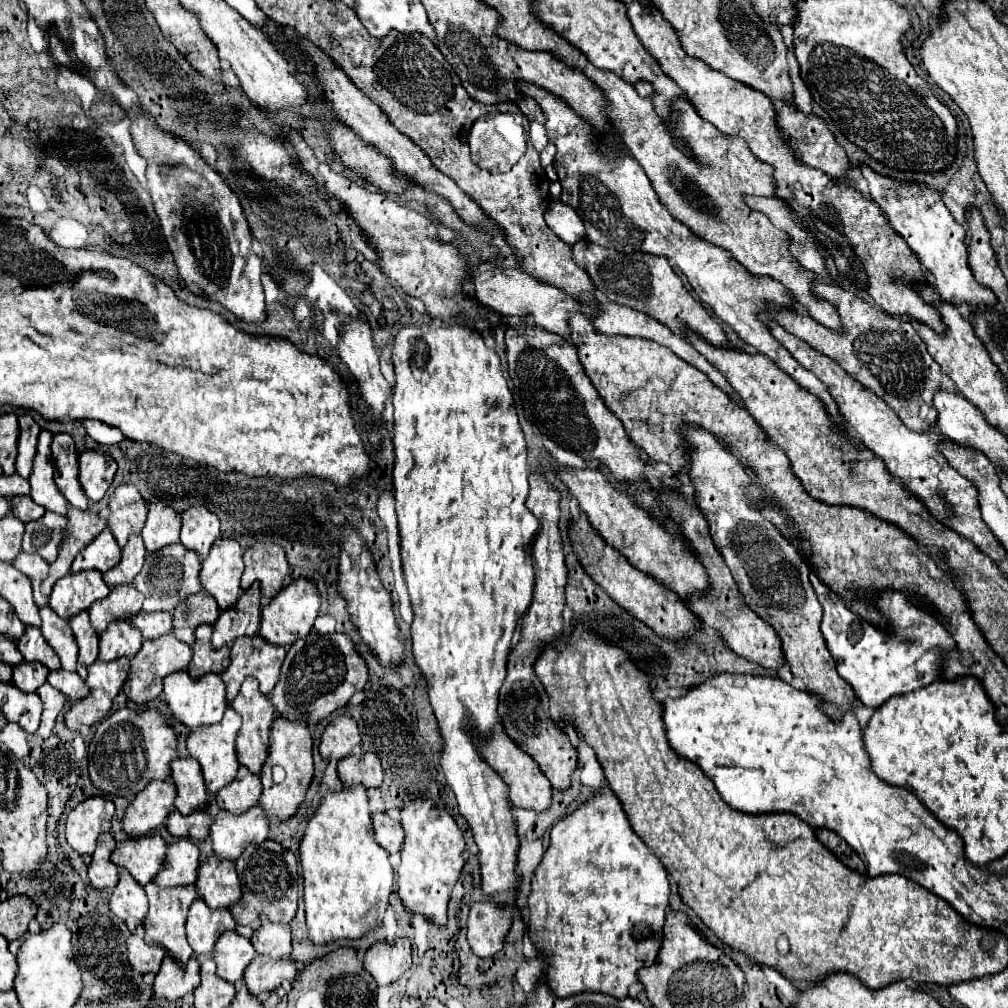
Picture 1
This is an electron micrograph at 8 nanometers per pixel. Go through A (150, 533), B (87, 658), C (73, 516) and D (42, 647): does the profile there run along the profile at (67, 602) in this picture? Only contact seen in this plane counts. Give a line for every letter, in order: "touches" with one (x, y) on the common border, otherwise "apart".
A: apart
B: touches (77, 613)
C: touches (56, 582)
D: apart

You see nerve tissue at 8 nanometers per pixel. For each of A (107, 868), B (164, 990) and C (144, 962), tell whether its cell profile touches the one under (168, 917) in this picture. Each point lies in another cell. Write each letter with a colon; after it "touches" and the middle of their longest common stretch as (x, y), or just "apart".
A: apart
B: touches (179, 959)
C: touches (152, 944)

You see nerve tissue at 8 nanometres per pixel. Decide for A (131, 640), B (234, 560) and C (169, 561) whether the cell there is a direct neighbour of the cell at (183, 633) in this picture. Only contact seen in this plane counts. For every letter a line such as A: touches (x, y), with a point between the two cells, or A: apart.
A: apart
B: touches (213, 598)
C: touches (185, 599)

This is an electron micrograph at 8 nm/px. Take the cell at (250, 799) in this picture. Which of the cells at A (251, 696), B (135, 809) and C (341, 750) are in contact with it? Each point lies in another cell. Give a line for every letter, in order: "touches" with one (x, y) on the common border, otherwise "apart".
A: touches (249, 770)
B: apart
C: apart

